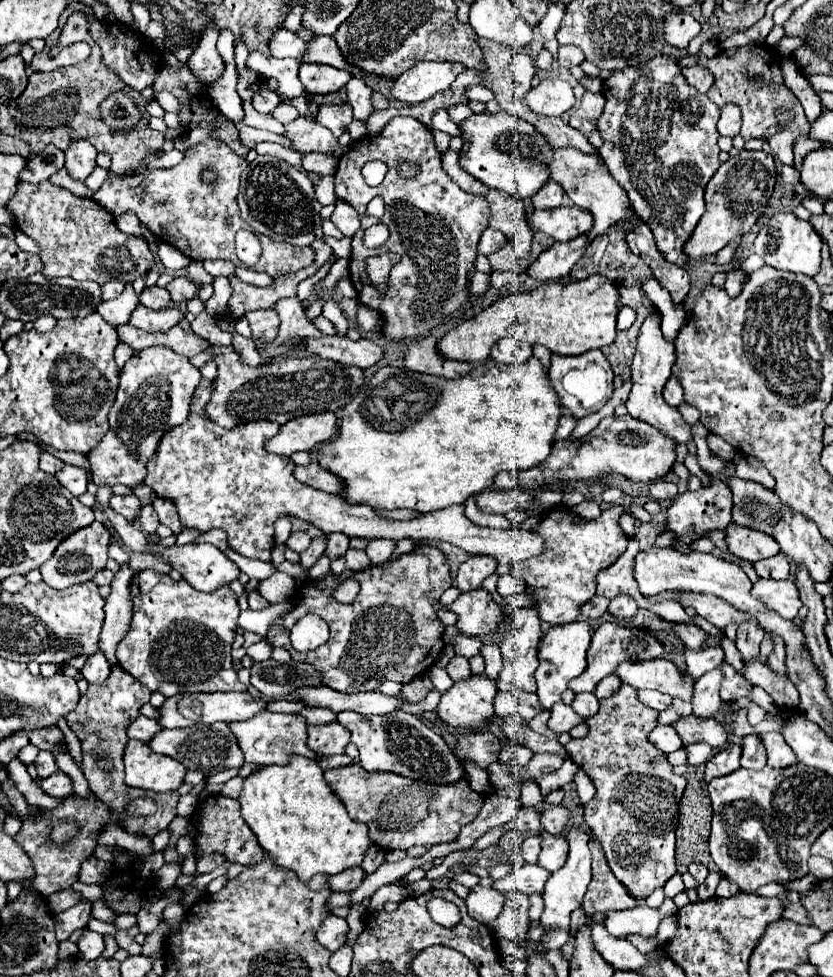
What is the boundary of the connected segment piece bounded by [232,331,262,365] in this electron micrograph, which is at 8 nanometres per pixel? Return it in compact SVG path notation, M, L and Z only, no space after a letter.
M236 331L233 332L232 347L242 355L242 359L248 363L248 365L262 365L262 357L254 345L254 341L242 337Z

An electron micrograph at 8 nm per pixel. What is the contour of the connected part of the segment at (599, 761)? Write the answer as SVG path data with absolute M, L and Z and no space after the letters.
M622 685L618 693L600 701L600 711L588 719L588 735L578 741L570 741L566 751L570 759L592 779L596 787L596 795L592 801L584 805L584 819L590 827L592 835L604 847L606 861L614 873L614 877L626 887L626 891L636 899L646 899L654 889L664 887L664 883L676 873L674 863L674 843L676 843L676 827L678 827L678 803L686 787L686 779L674 775L672 765L666 761L664 753L650 747L646 741L648 733L658 725L658 711L644 707L636 699L638 689L630 689Z

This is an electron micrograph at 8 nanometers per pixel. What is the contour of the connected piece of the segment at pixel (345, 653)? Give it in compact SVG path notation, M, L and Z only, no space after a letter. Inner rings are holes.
M418 545L412 553L400 555L398 561L370 565L358 573L344 571L338 578L330 571L320 581L304 583L298 591L294 611L268 631L268 639L274 647L288 649L294 659L310 663L322 673L322 683L340 693L376 691L384 679L408 683L428 671L444 647L444 625L436 617L432 603L448 587L452 583L444 553L428 545ZM350 577L360 583L360 593L352 603L342 605L332 599L332 591L339 578ZM306 613L316 613L330 625L330 639L314 651L298 653L290 647L290 627Z

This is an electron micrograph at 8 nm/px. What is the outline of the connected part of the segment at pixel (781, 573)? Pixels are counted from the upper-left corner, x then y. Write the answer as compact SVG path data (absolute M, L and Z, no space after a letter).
M778 553L774 557L754 563L754 571L760 579L788 579L788 557Z

